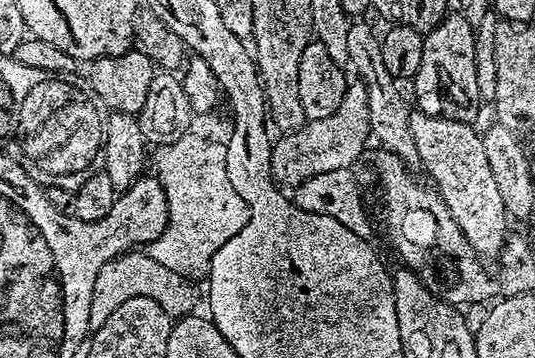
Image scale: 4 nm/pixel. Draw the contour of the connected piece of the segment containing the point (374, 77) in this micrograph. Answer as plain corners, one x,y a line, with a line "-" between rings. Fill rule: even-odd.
353,20
349,23
347,32
347,48
349,49
349,62
357,69
356,77
364,82
367,88
368,104
371,108
372,137
381,141
384,149
399,156
403,164
410,168
421,166
419,148
415,148
415,132
411,132
411,106
405,103
401,95
398,79
391,76
387,64
383,62
383,48
381,38
376,34
365,20

